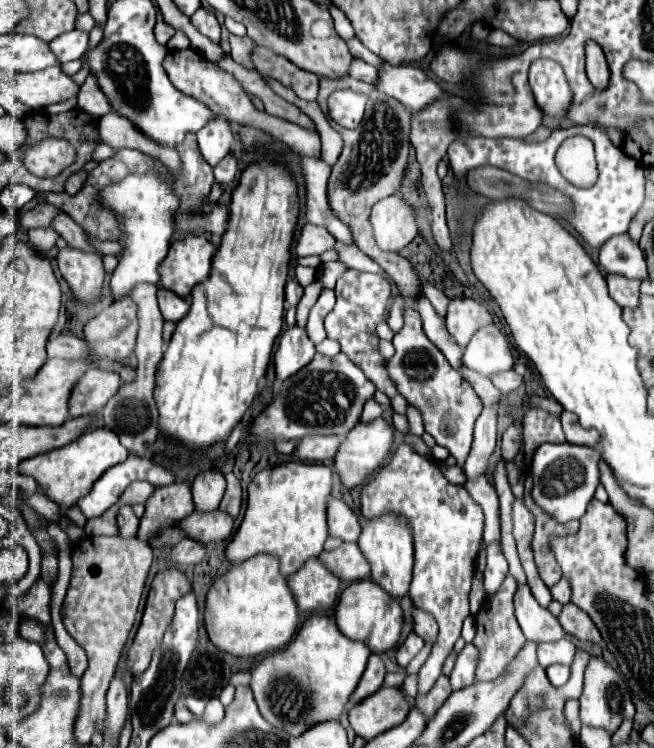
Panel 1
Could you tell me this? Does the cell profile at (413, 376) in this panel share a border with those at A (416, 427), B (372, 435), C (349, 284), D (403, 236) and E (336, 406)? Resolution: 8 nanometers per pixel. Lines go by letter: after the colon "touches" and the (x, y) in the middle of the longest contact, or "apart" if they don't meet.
A: touches (420, 416)
B: apart
C: touches (395, 384)
D: apart
E: apart

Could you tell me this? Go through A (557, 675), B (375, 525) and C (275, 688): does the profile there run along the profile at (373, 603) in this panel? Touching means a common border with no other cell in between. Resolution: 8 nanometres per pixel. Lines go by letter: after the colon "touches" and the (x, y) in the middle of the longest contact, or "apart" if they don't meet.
A: apart
B: touches (384, 589)
C: touches (349, 637)

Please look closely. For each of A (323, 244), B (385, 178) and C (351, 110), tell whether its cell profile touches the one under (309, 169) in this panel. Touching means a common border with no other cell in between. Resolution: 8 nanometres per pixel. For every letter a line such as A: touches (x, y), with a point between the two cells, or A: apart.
A: touches (324, 228)
B: touches (333, 212)
C: apart

